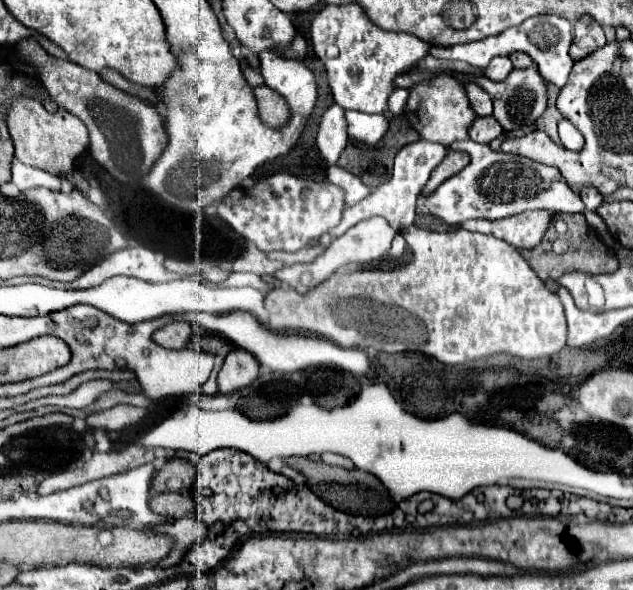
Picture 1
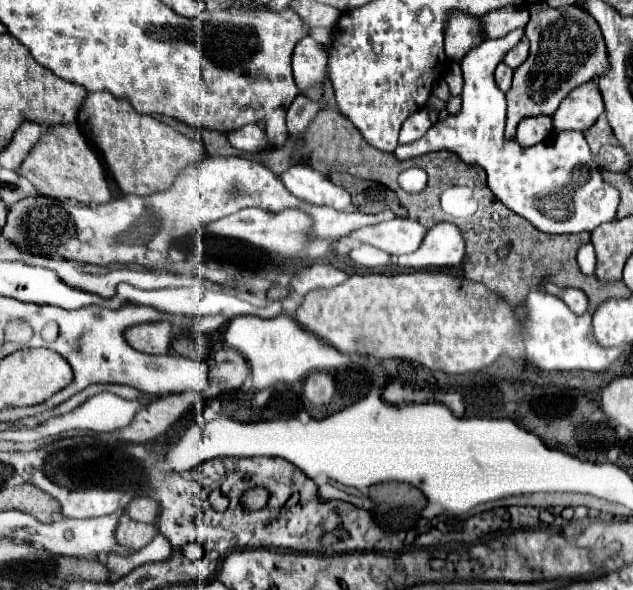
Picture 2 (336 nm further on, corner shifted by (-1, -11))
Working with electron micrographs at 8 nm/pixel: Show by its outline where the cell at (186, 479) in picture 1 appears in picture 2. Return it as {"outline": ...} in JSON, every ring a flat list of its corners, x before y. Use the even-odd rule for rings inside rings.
{"outline":[[134,497,126,509,126,513,134,519,134,521,142,521,142,523,156,523,158,519,158,503,152,497]]}

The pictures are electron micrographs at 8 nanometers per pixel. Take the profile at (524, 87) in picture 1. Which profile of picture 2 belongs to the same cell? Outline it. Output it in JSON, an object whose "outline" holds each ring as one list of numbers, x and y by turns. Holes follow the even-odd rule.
{"outline":[[540,1,530,7,530,23,526,27,526,37,530,39,528,59,514,71,514,83,506,93,508,101,508,121,518,125,520,119,532,115,554,115,560,101,578,85,588,79,596,79,608,67,606,45,598,23,590,13,582,11,578,5,566,5,552,9,548,3]]}

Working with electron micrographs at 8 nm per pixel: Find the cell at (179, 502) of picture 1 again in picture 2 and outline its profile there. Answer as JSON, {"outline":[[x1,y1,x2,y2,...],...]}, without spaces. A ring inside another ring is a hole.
{"outline":[[124,513,120,517,118,529,116,529,116,541,120,545,126,545,130,549,142,549,144,545,148,545,158,533,158,527,152,523,136,523,134,519,128,519,128,515]]}

